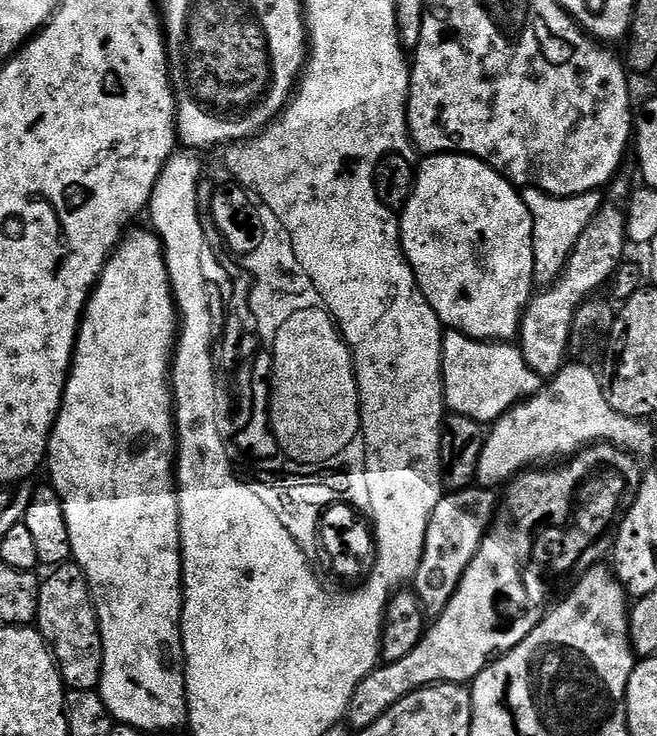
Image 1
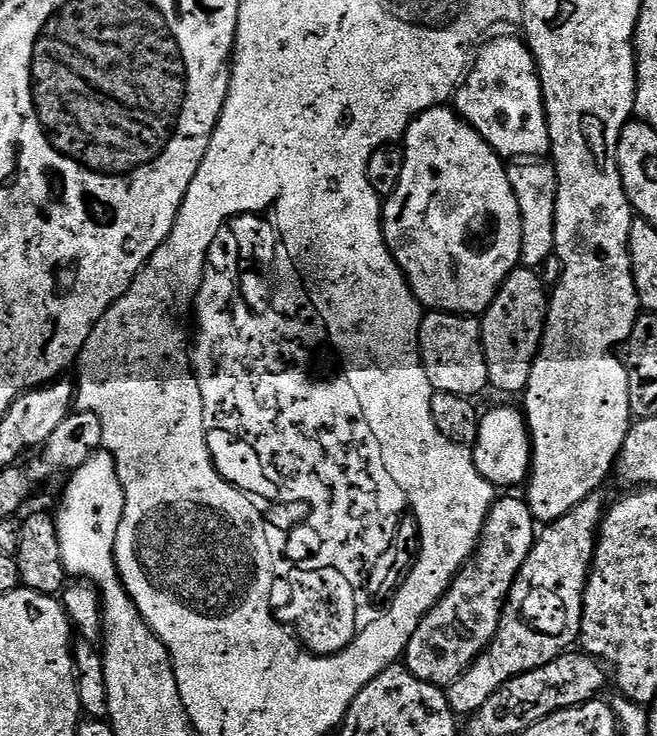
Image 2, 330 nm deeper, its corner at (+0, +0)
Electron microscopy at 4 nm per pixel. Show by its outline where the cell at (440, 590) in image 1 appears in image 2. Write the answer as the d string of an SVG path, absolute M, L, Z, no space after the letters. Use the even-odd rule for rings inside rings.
M504 494L492 501L471 558L464 561L444 597L421 617L418 630L414 630L406 646L403 663L422 682L447 689L496 635L504 601L538 535L538 524L527 499L512 495L516 494Z

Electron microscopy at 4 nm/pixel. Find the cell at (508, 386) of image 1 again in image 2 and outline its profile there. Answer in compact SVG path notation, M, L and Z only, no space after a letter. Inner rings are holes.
M429 311L420 322L420 355L435 391L476 398L483 388L489 387L482 324L471 315Z

